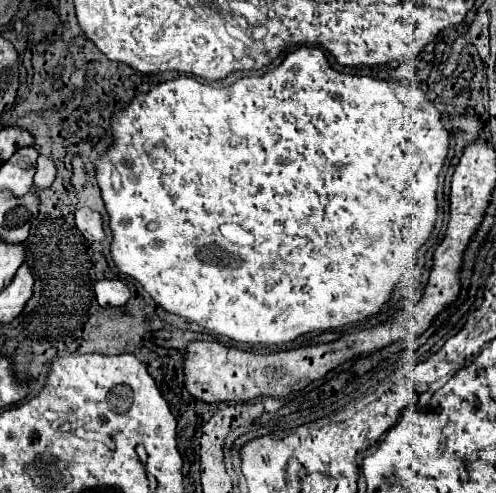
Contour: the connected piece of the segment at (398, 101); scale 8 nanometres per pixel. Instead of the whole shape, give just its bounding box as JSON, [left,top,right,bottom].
[95,46,449,344]

